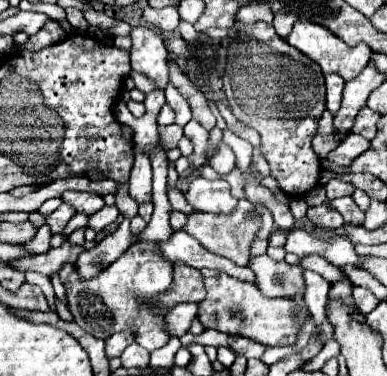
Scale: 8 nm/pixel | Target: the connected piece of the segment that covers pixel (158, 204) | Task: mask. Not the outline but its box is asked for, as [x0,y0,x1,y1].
[137,146,173,242]

